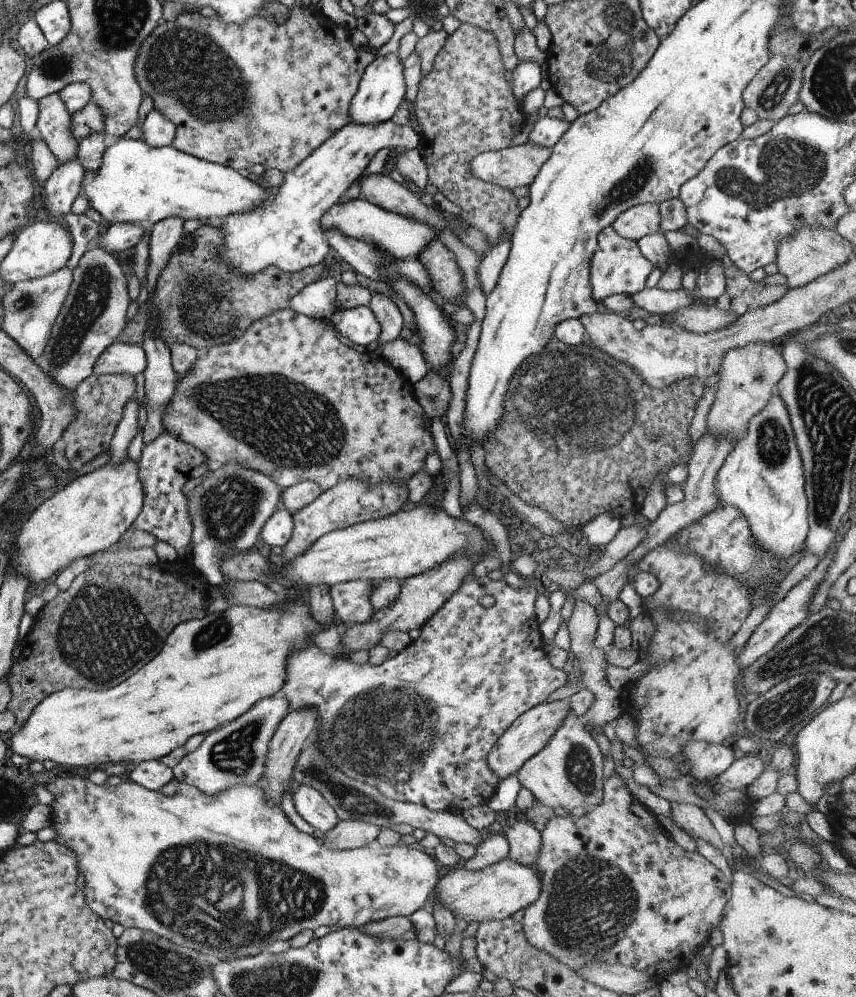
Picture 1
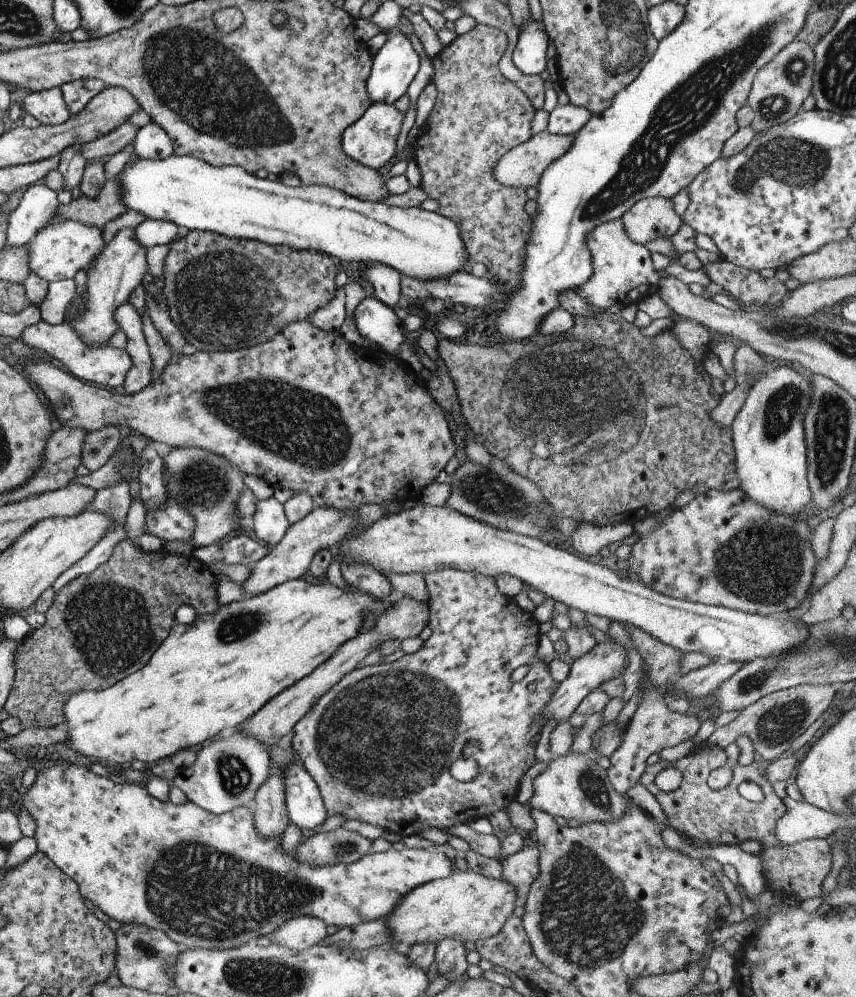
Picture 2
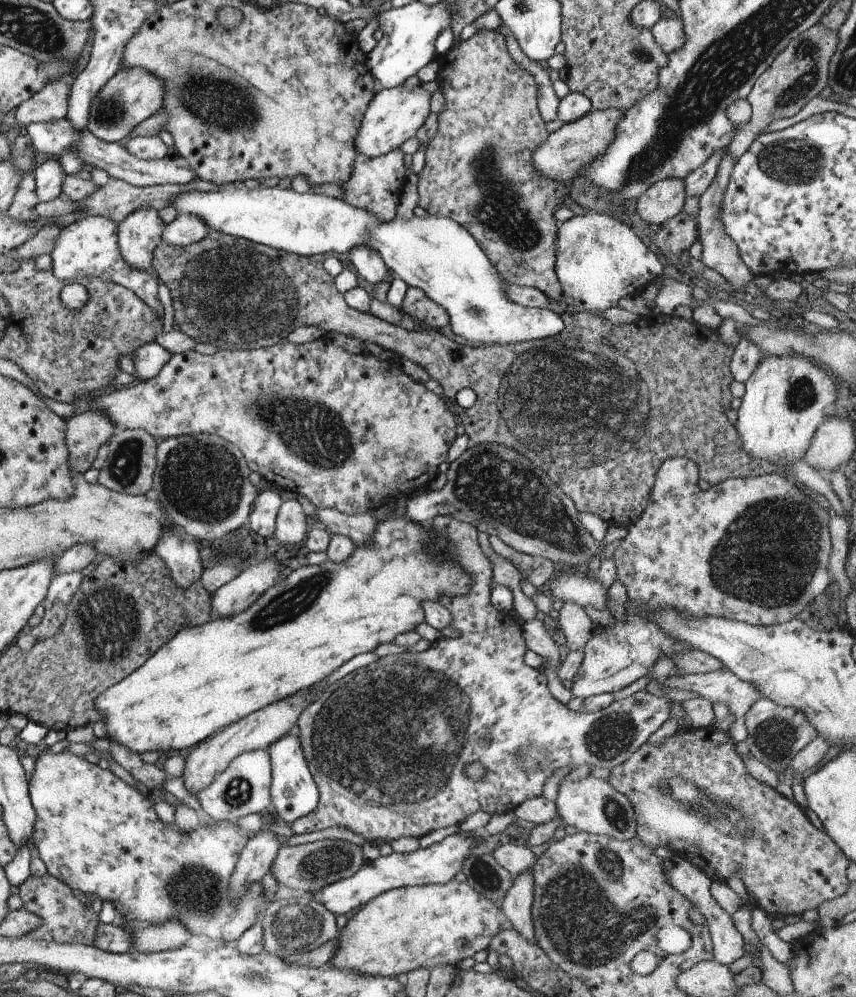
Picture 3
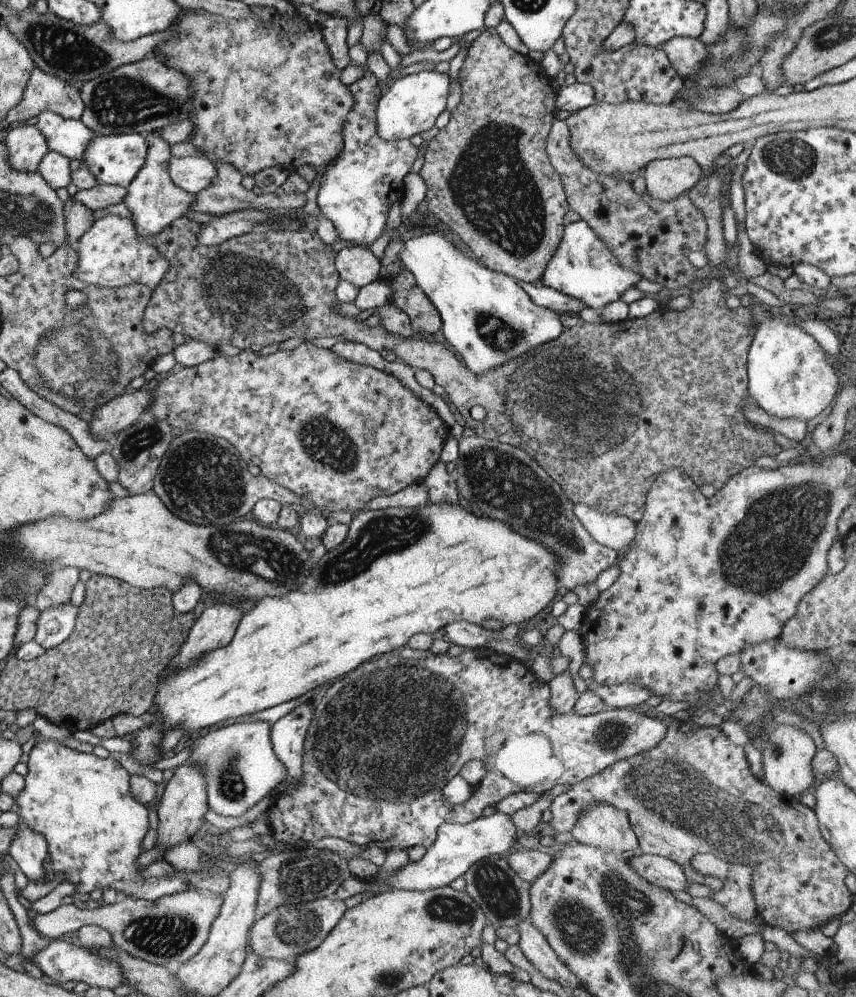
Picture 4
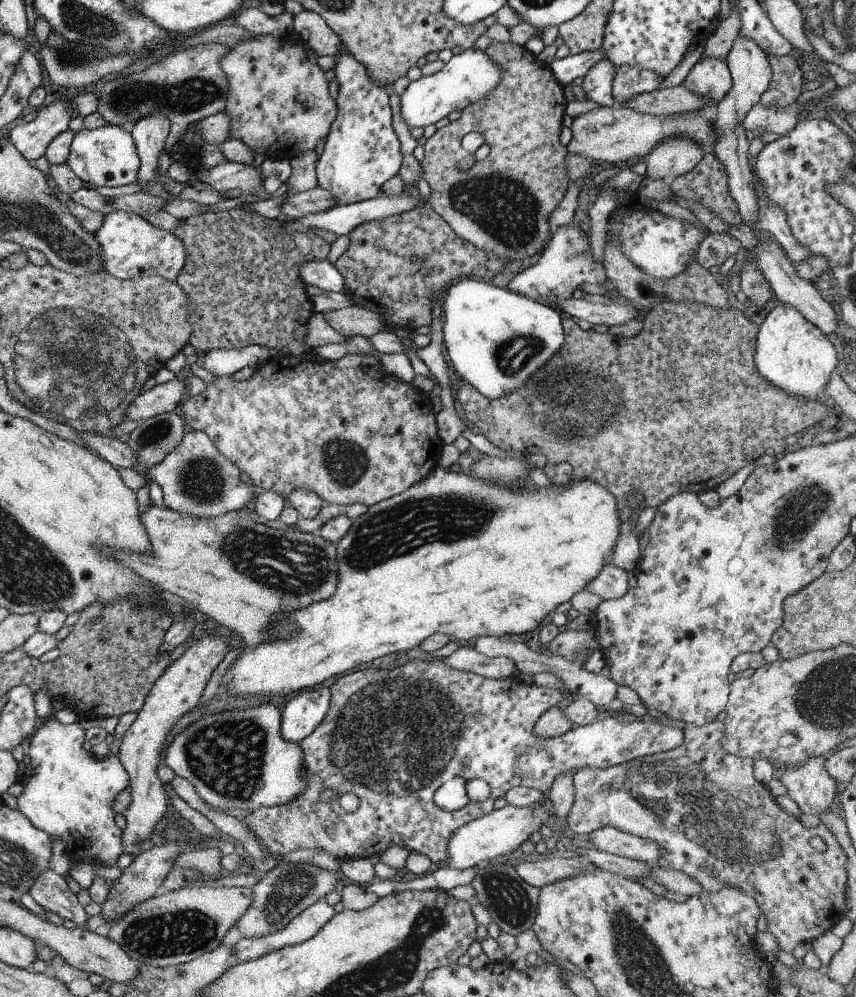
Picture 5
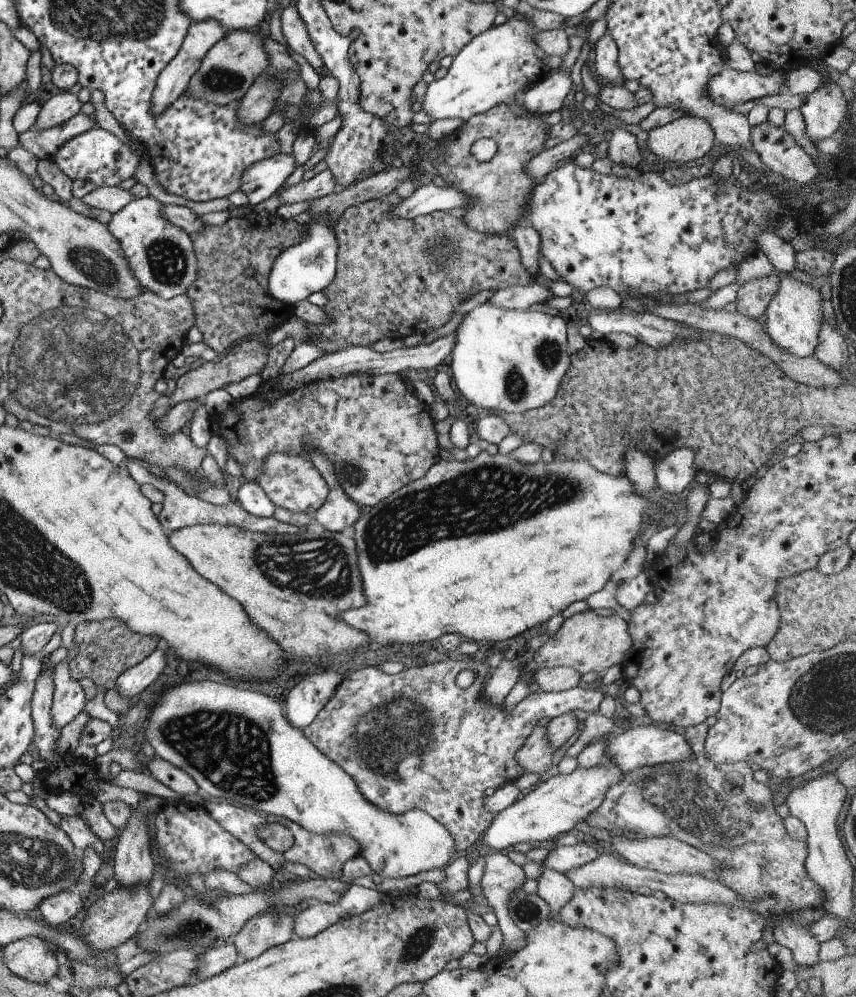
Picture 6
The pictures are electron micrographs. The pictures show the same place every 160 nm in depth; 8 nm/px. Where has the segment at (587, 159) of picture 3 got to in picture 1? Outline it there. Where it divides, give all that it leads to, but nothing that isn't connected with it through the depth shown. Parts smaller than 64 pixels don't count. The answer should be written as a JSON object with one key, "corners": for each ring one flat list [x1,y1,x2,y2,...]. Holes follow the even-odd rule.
{"corners":[[526,141,522,145,487,151,470,160,470,171,477,178,499,187,529,186,539,167,549,158,551,149]]}

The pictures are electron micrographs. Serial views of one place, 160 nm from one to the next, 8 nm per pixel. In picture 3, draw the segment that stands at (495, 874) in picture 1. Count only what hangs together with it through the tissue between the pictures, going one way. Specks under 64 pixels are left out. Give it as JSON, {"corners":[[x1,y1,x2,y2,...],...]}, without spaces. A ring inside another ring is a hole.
{"corners":[[453,879,442,885,388,890,368,900,355,912,356,914,348,916,348,921,341,928,327,964,334,969,345,969,372,977,396,977,399,973,408,973,419,967,429,972,437,966,457,966,463,958,472,957,477,951,487,950,491,939,499,932,502,920,499,907,477,894,467,883,457,883]]}

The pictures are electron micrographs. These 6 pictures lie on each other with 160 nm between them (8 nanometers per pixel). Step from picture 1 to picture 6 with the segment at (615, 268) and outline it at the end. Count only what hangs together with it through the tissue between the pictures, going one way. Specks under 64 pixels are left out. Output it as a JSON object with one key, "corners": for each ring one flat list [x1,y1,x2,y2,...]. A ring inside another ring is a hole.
{"corners":[[533,280,528,285,513,285,495,291,486,302,504,311,520,311,539,307,543,300,550,297,549,289,547,292]]}

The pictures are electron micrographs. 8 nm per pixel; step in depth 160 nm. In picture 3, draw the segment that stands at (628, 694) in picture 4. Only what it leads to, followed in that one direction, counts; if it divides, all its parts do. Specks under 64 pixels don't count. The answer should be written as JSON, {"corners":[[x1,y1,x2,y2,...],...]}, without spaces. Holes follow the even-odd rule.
{"corners":[[720,670,708,673,670,675,657,683,660,687,697,692,700,694,699,697,703,697,711,704,721,701,728,710,735,713,735,718,744,716,744,712,760,698,759,692,751,683,739,680,731,672]]}

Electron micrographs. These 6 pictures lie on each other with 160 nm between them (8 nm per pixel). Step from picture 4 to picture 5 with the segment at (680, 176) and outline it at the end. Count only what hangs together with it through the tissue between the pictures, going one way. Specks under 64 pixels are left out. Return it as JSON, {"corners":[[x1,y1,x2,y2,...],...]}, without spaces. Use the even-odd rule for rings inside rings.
{"corners":[[677,135,667,137,645,155,645,173,651,179,674,179,689,172,705,152,705,148,689,137]]}

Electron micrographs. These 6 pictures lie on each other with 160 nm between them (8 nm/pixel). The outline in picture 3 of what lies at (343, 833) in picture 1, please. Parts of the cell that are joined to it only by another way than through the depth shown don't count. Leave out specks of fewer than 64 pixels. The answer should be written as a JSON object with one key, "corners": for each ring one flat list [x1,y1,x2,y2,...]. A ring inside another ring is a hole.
{"corners":[[321,839,295,846,280,846,270,866,271,876,277,887,295,892,315,893,328,884,349,878,364,862,361,846,339,840]]}

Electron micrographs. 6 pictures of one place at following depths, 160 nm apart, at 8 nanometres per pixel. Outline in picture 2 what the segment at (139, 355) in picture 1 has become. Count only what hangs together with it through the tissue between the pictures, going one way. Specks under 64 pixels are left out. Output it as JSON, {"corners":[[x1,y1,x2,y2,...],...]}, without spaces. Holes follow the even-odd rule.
{"corners":[[40,320,37,324,25,326,21,331,20,340,24,344,47,352,47,354,53,356,55,363,88,384,117,388,117,386,122,385,124,374,131,366,131,359,124,350,112,347,86,347,82,340,77,338,74,328,67,322,49,325,45,321]]}

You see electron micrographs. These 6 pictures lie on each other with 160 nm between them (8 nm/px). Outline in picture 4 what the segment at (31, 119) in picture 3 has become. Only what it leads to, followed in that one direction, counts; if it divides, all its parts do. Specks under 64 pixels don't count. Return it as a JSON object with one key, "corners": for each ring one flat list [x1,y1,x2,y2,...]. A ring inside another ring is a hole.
{"corners":[[34,66,19,102,5,113,4,119,7,124,22,124,41,111,51,111,61,118,77,120,83,109,79,88]]}

